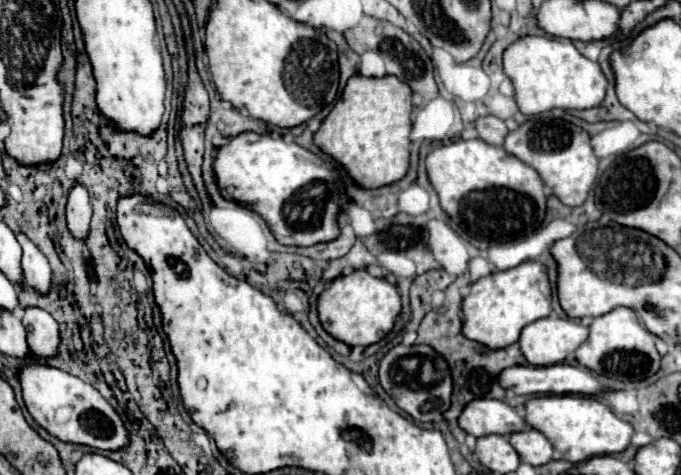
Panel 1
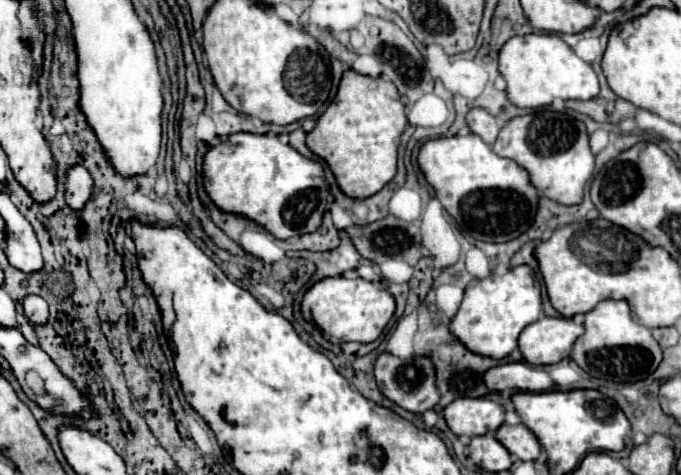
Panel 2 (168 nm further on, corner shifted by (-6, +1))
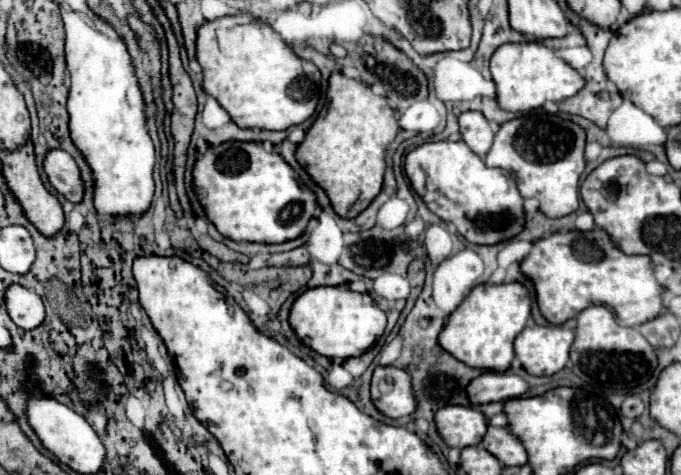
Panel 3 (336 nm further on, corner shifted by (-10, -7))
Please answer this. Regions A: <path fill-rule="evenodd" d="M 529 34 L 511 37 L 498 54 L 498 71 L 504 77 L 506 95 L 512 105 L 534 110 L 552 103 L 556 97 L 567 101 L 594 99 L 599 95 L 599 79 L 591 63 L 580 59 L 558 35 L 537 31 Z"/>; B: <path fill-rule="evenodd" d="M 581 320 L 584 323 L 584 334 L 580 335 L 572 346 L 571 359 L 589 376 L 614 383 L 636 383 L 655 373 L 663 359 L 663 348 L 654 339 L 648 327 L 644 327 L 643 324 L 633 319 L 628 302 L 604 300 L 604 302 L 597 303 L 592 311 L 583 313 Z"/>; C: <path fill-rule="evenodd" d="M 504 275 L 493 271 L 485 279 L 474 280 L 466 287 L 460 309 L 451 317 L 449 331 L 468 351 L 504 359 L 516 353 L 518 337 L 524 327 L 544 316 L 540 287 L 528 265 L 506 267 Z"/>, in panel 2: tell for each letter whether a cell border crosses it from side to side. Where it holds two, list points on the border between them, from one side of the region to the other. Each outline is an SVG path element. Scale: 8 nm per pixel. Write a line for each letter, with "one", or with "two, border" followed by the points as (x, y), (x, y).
A: one
B: one
C: one

